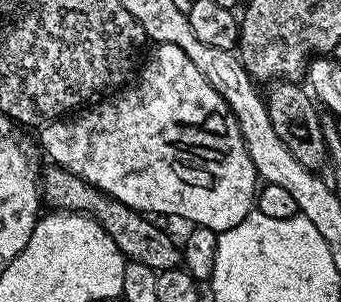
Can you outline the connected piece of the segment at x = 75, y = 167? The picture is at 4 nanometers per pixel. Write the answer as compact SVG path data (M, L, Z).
M158 49L155 51L158 52L151 59L149 56L145 60L137 82L127 86L121 93L95 102L89 109L67 118L65 121L45 124L40 131L40 134L42 134L42 147L46 150L47 157L51 159L49 162L53 166L62 167L68 173L88 181L96 189L100 189L105 195L110 195L133 211L149 213L154 217L159 217L158 215L175 215L178 219L187 219L187 224L195 227L207 227L219 233L228 233L236 225L240 225L240 221L244 221L246 215L251 214L256 203L256 186L254 187L254 183L259 182L258 172L254 170L252 157L248 157L248 149L244 145L244 137L240 133L240 125L234 114L231 113L230 107L224 101L224 97L220 97L220 93L216 93L216 89L212 89L212 85L208 85L204 73L200 73L200 69L196 69L196 65L192 65L192 61L184 53L173 49Z

